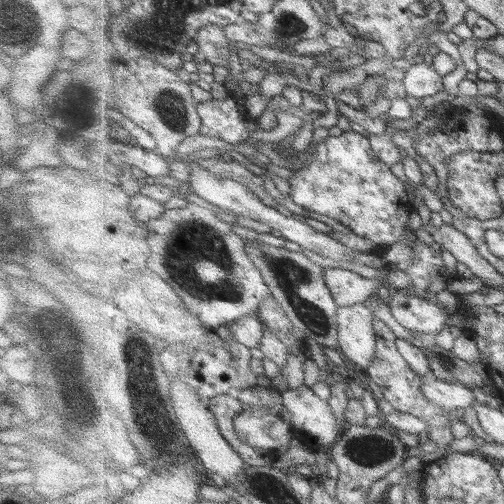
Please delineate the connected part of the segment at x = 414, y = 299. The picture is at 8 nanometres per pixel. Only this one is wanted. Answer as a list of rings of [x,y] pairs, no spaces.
[[[405,290],[390,294],[389,306],[398,322],[410,331],[435,336],[447,329],[452,313],[442,304],[432,304],[426,298],[421,298],[412,294],[411,291]]]

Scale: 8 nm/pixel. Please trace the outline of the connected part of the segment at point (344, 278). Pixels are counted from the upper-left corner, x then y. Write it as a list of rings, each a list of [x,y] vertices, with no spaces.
[[[332,268],[327,270],[326,275],[326,282],[341,307],[364,304],[380,288],[383,288],[380,279],[365,278],[352,270]]]

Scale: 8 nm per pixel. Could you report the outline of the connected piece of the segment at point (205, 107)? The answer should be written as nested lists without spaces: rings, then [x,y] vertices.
[[[240,93],[224,100],[210,99],[198,107],[203,121],[201,134],[222,139],[238,146],[251,138],[250,124],[256,114],[250,108],[250,99],[242,99]]]

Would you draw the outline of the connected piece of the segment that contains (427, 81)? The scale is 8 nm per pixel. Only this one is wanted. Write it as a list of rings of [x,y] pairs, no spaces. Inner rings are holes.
[[[424,60],[415,61],[406,71],[404,88],[407,95],[423,99],[445,90],[445,77],[436,71],[434,64],[427,64]]]

